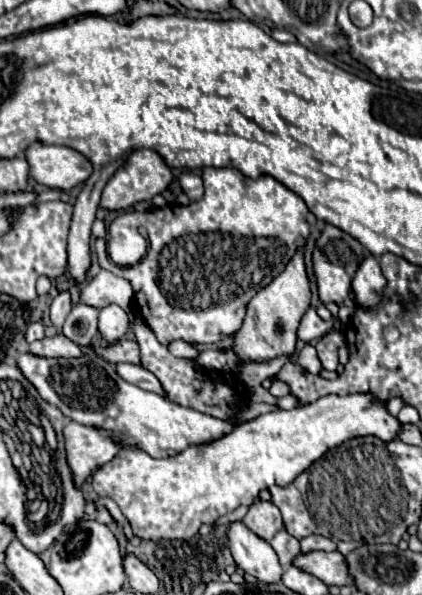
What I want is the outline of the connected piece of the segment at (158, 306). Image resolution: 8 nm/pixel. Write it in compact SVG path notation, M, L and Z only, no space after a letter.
M212 167L202 171L202 179L204 197L200 201L192 201L180 209L162 207L138 213L138 225L148 231L150 245L148 253L136 265L118 267L108 259L106 239L96 239L94 242L98 265L130 281L134 289L134 315L146 321L164 347L176 339L182 339L190 345L214 345L218 341L228 341L240 329L248 301L288 265L294 253L304 247L308 237L306 203L276 179L264 175L254 181L246 179L236 169Z

